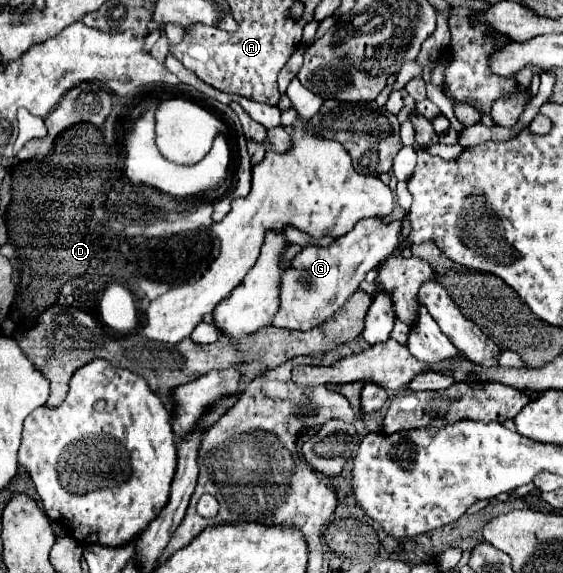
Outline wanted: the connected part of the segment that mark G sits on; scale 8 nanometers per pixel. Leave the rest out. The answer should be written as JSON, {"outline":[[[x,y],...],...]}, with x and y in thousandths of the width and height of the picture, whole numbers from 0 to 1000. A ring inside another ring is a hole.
{"outline":[[[638,386],[627,403],[588,421],[581,431],[542,428],[499,476],[496,501],[496,543],[488,546],[481,571],[496,574],[556,574],[581,560],[595,539],[602,539],[631,504],[638,504],[648,480],[666,469],[684,449],[709,435],[712,389],[684,386]]]}

